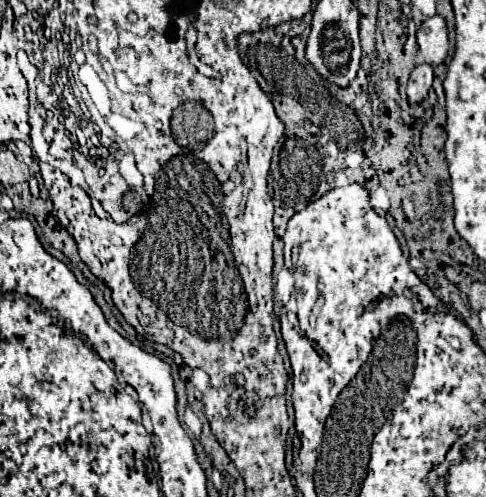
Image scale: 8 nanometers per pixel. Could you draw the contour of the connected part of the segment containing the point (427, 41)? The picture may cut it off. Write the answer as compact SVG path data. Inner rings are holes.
M442 16L426 18L418 30L418 48L426 64L442 64L448 56L448 30Z

